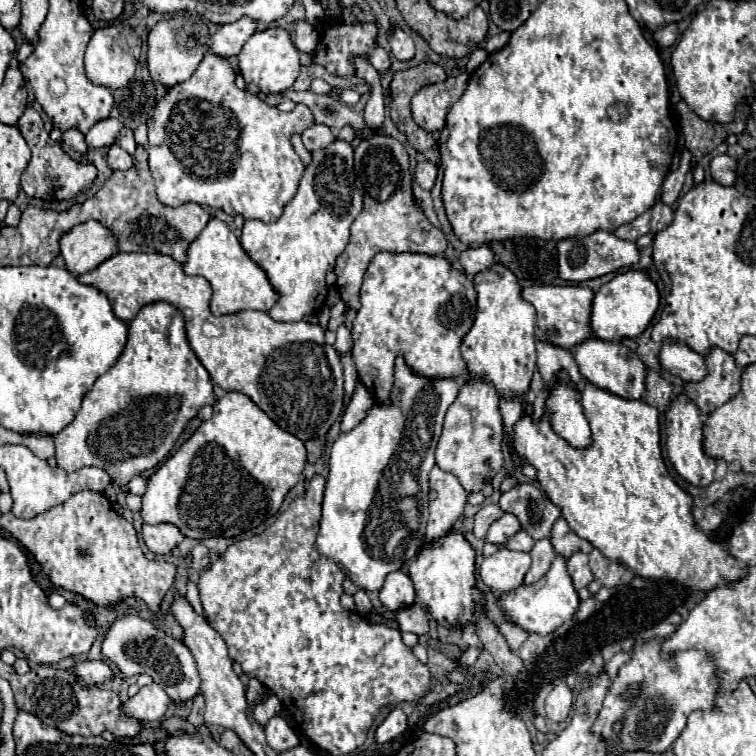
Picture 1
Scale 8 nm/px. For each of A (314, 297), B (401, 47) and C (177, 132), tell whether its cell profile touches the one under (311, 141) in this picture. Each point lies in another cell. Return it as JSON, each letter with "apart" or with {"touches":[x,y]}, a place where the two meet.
{"A":{"touches":[326,146]},"B":"apart","C":{"touches":[307,128]}}

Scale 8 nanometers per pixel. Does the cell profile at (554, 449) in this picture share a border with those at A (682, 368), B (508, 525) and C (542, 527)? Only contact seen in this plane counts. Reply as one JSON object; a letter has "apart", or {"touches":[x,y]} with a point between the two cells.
{"A":"apart","B":"apart","C":{"touches":[548,498]}}

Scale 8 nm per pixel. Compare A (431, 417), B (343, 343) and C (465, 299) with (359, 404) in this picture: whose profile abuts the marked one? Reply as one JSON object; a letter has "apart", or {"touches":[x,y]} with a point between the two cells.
{"A":{"touches":[360,422]},"B":"apart","C":{"touches":[368,391]}}

